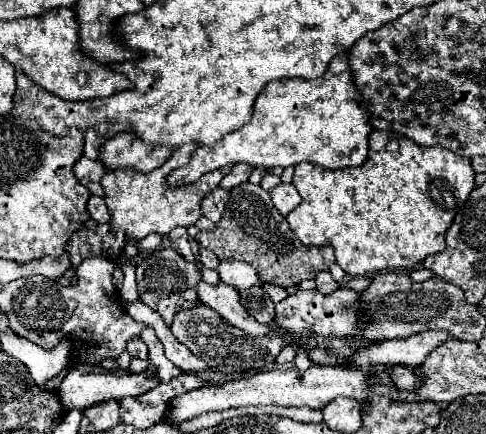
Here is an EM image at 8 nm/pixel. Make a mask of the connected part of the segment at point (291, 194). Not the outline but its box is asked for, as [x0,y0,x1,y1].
[270,184,302,216]

